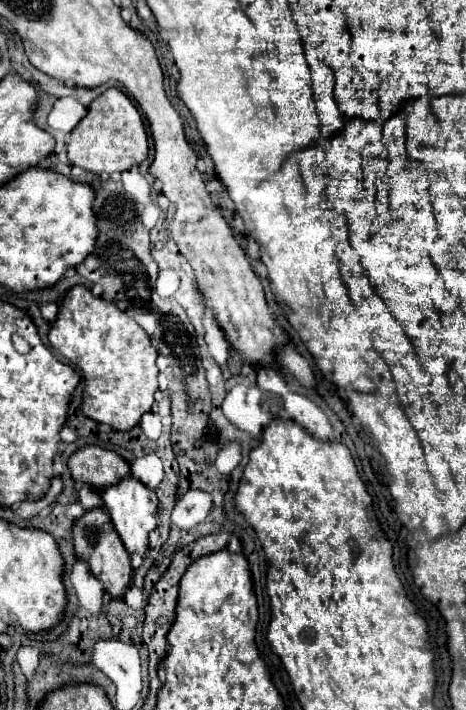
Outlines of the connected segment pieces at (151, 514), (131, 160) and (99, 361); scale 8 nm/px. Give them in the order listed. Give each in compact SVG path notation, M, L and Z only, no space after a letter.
M125 477L121 483L103 489L101 499L105 501L105 507L111 515L111 521L115 525L125 549L129 553L137 553L137 555L143 557L147 547L149 547L149 533L155 531L155 527L157 527L159 501L157 501L155 491L141 485L141 481L137 481L135 477Z
M107 89L91 105L87 117L71 131L67 145L69 161L75 167L87 169L91 173L117 173L137 167L147 159L149 143L143 127L143 119L131 99L121 89Z
M81 285L73 287L61 301L57 321L49 331L49 344L81 369L87 393L81 409L93 421L105 423L115 431L131 431L151 411L159 389L159 369L155 365L159 351L137 321L115 303L95 297Z

